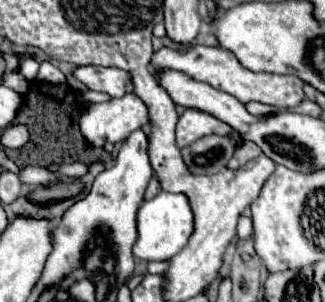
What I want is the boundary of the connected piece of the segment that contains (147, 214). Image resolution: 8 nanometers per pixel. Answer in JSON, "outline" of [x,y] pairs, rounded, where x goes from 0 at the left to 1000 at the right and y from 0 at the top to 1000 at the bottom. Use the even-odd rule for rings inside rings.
{"outline":[[[489,636],[471,662],[452,662],[434,675],[422,702],[422,768],[428,768],[428,788],[409,815],[409,841],[422,854],[452,868],[520,861],[575,808],[594,768],[594,702],[588,702],[582,662],[563,642]]]}

